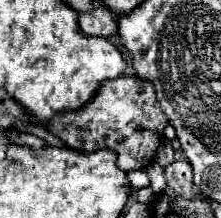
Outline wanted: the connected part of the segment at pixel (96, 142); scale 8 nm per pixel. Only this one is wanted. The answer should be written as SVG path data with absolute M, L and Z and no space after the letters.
M121 75L105 81L85 109L55 115L53 121L49 121L49 131L53 131L75 151L99 151L105 147L113 149L119 155L119 167L123 171L135 171L155 163L157 149L165 139L163 131L167 123L169 121L159 107L151 81Z

